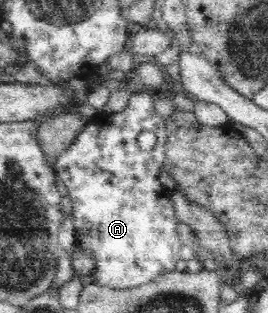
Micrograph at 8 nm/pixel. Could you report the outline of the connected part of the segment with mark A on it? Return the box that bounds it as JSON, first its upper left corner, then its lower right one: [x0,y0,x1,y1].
[53,90,182,289]

